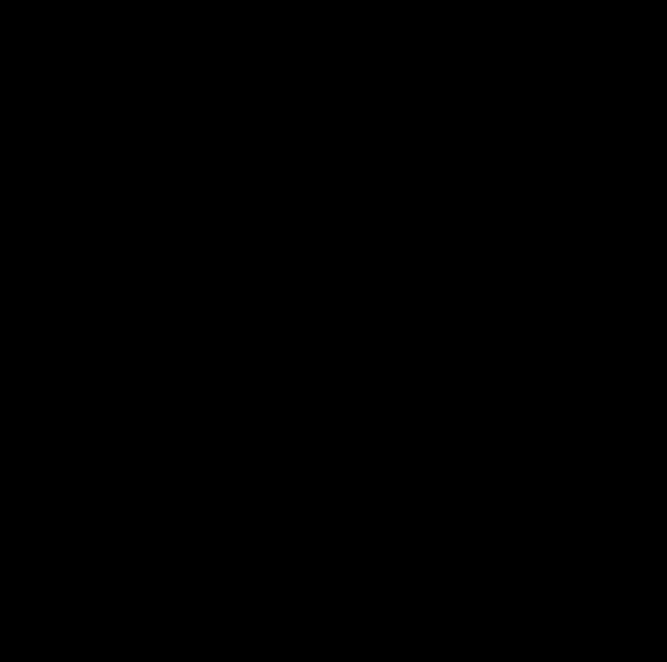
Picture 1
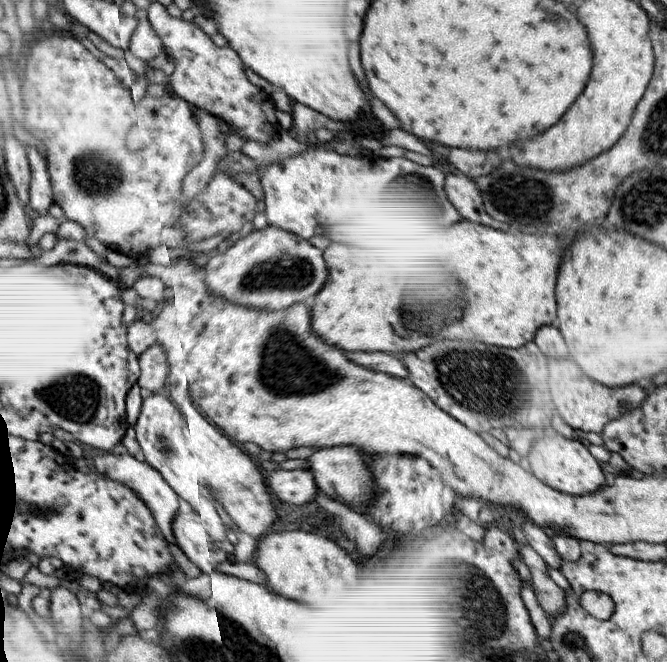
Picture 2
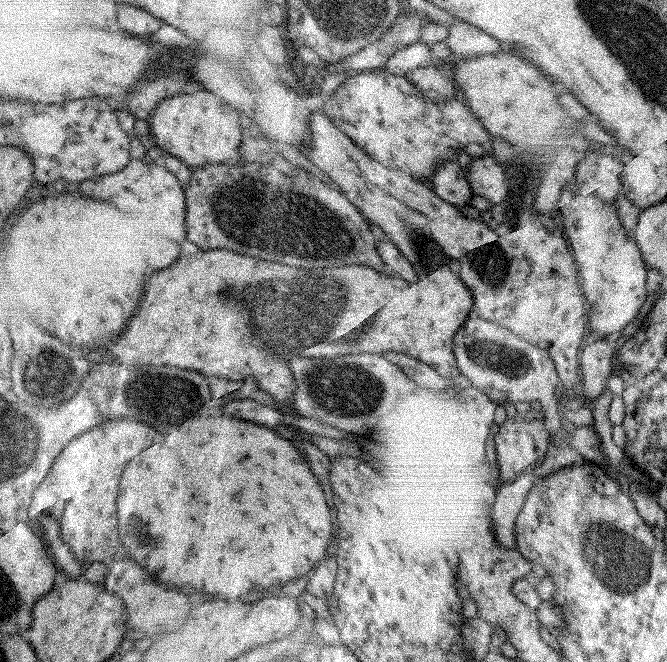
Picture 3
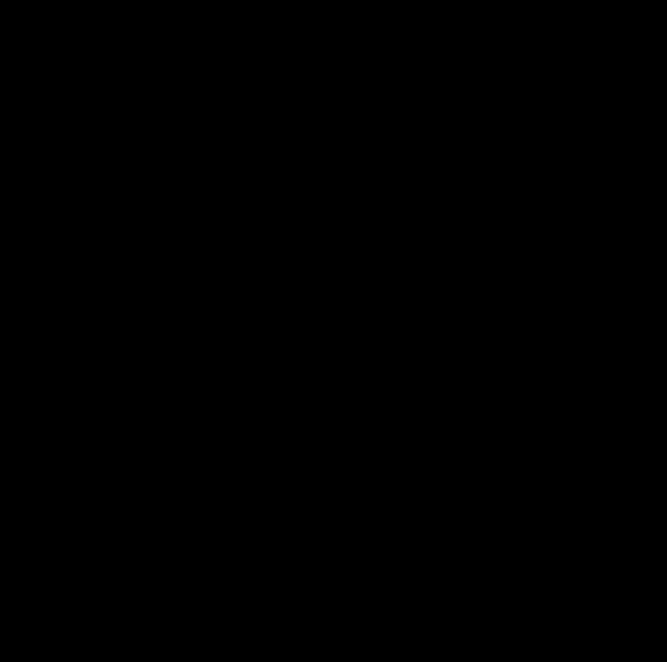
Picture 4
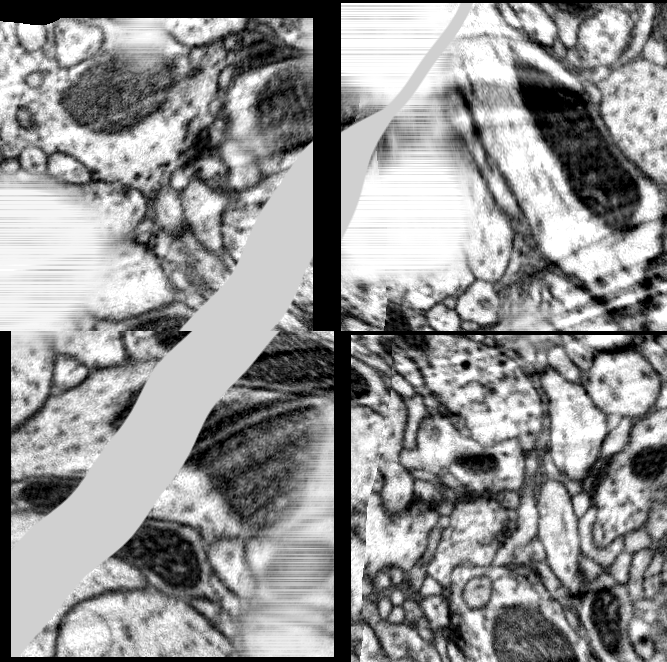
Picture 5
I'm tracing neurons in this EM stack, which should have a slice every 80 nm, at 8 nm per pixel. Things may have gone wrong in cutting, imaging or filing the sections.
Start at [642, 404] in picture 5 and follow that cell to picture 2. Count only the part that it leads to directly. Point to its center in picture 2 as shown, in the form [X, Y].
[160, 499]

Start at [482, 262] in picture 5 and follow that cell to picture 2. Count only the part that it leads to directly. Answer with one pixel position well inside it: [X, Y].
[296, 564]

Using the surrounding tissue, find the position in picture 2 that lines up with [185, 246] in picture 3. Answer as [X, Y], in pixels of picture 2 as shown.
[538, 348]

